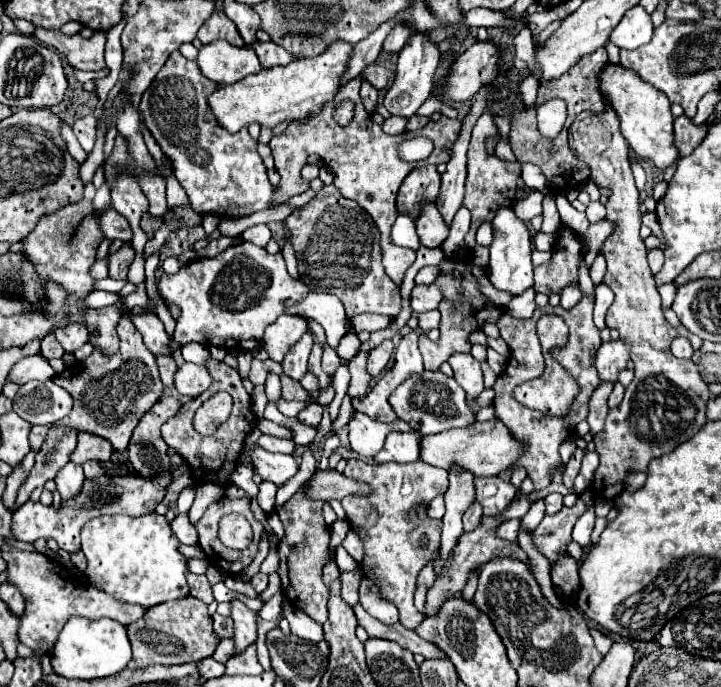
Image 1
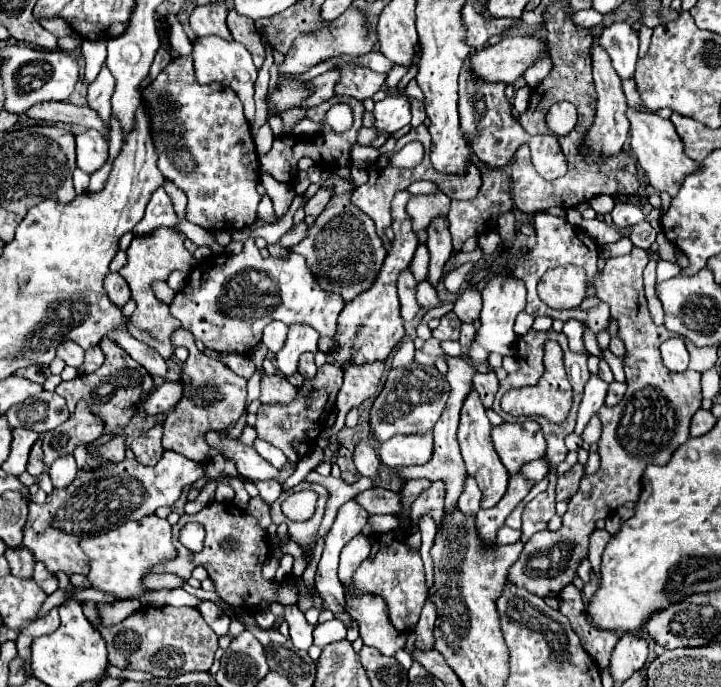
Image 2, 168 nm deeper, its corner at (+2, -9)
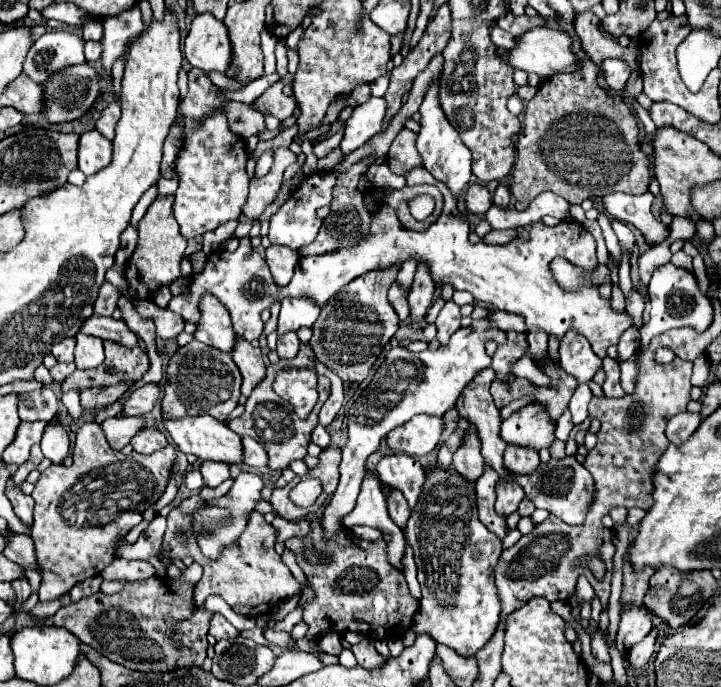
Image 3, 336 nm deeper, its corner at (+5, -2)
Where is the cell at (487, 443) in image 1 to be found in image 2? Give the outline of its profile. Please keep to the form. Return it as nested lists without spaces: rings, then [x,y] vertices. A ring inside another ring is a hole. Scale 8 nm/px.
[[[537,421],[525,423],[503,423],[493,427],[493,445],[499,453],[505,469],[515,475],[529,461],[541,459],[547,451],[543,431]]]

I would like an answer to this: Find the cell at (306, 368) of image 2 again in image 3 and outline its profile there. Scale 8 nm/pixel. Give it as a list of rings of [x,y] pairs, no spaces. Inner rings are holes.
[[[284,334],[282,338],[278,338],[278,356],[284,360],[292,360],[300,350],[300,340],[296,334]]]

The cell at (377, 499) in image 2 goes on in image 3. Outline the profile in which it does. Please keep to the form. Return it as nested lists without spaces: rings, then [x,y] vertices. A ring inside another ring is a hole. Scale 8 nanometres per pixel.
[[[390,488],[386,500],[388,500],[388,506],[390,506],[390,518],[394,520],[394,524],[404,528],[406,520],[410,518],[410,508],[408,508],[404,494],[398,492],[398,488]]]

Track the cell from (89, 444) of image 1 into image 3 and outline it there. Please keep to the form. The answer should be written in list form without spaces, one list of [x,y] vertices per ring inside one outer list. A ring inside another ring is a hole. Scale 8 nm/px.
[[[116,416],[116,418],[106,418],[102,422],[102,432],[114,450],[122,450],[140,428],[144,428],[142,418],[118,418]]]

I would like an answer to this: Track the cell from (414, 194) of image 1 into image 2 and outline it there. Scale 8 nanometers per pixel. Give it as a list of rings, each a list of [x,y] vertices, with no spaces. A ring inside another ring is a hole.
[[[401,191],[397,199],[393,199],[393,233],[395,239],[391,241],[391,249],[383,261],[383,267],[379,275],[375,277],[371,289],[359,293],[353,301],[349,301],[343,311],[339,313],[337,319],[337,333],[333,341],[337,343],[337,349],[331,353],[337,365],[343,363],[353,363],[353,365],[365,365],[365,363],[375,363],[375,361],[385,361],[393,347],[401,341],[403,337],[403,319],[399,315],[399,299],[397,299],[397,277],[403,269],[409,267],[413,253],[417,249],[417,237],[413,235],[409,217],[405,215],[405,203],[413,195],[407,191]]]

